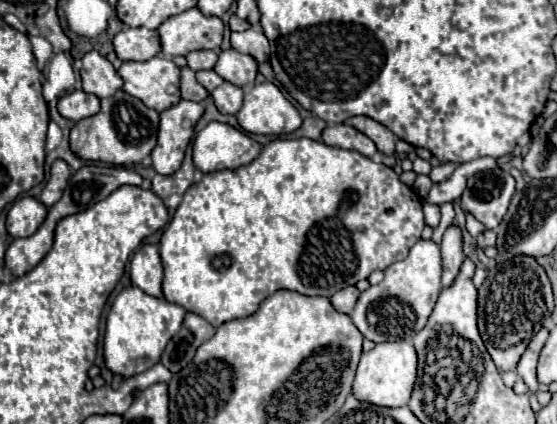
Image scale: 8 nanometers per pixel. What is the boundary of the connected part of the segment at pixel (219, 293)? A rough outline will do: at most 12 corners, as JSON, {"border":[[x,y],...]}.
{"border":[[278,138],[204,174],[160,240],[214,328],[406,258],[420,198]]}

